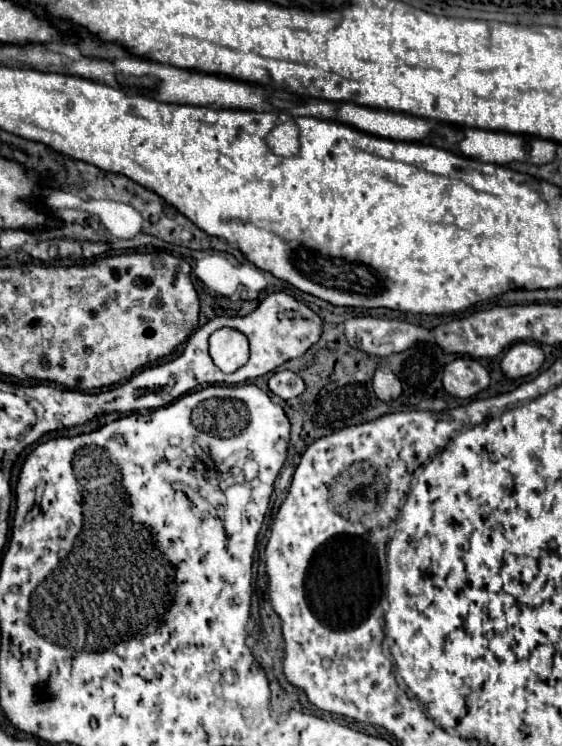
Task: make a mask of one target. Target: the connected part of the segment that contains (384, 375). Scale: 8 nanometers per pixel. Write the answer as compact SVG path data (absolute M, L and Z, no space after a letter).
M377 369L373 375L373 391L377 399L391 401L401 395L401 381L389 369Z

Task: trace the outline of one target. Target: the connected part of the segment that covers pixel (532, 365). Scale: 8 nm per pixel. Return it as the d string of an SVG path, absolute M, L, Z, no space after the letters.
M521 341L507 349L507 353L501 359L501 371L509 379L519 379L539 371L541 363L543 363L541 347L531 341Z

